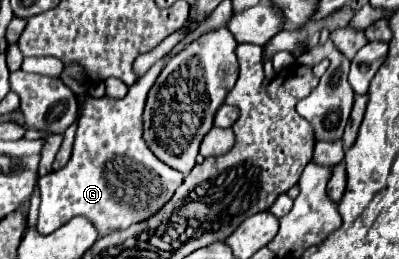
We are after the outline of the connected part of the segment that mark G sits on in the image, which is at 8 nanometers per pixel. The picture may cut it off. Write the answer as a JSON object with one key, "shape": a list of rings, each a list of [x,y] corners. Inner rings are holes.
{"shape":[[[158,60],[120,100],[84,96],[82,114],[78,118],[78,130],[74,150],[68,164],[56,172],[40,176],[40,210],[36,230],[50,234],[74,216],[88,218],[98,238],[104,238],[116,230],[130,228],[132,222],[148,220],[160,212],[160,206],[172,200],[176,188],[182,184],[184,174],[164,166],[142,140],[142,110],[146,94],[158,78],[164,60]]]}

